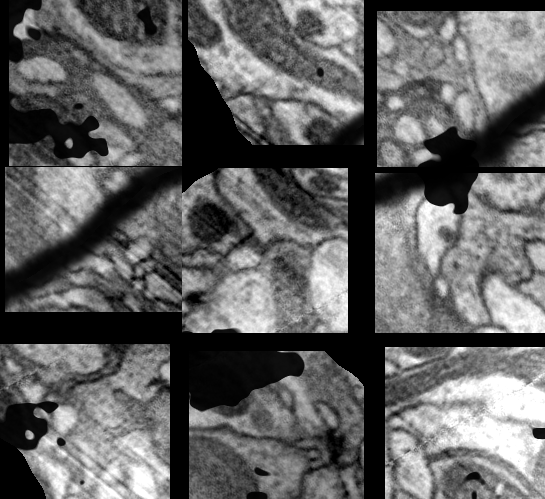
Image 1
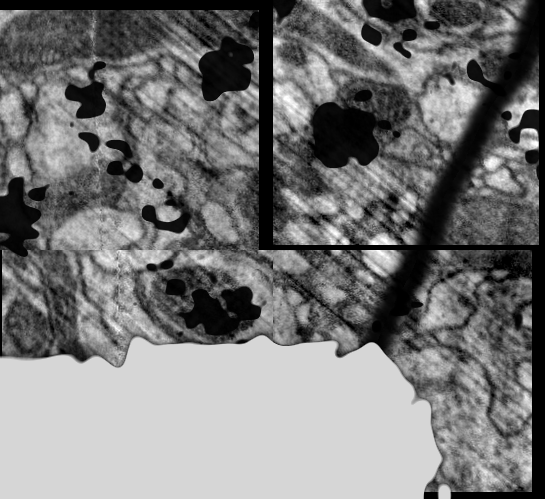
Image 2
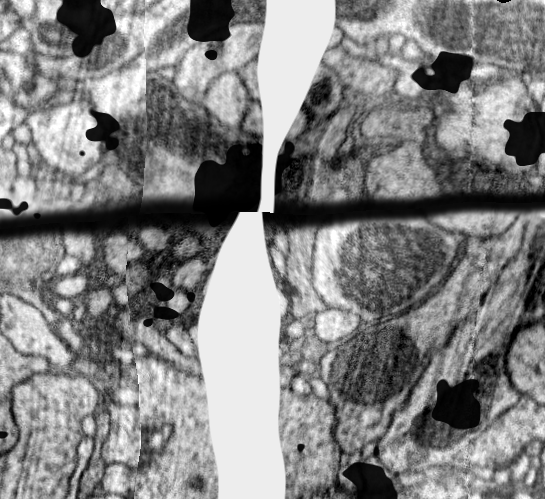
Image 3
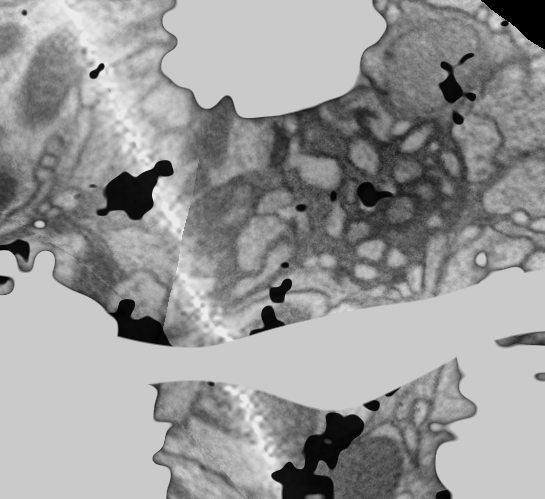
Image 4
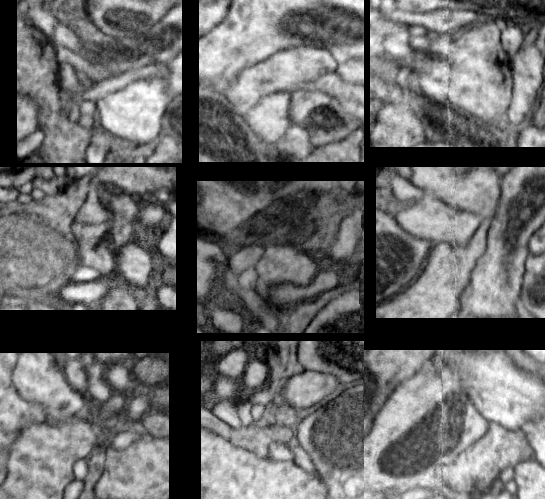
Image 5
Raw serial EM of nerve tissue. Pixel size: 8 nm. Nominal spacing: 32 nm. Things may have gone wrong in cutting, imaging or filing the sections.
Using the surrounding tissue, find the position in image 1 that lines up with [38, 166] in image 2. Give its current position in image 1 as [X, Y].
[252, 277]

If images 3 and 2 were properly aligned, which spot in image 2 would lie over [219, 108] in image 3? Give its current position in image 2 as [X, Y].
[307, 111]

